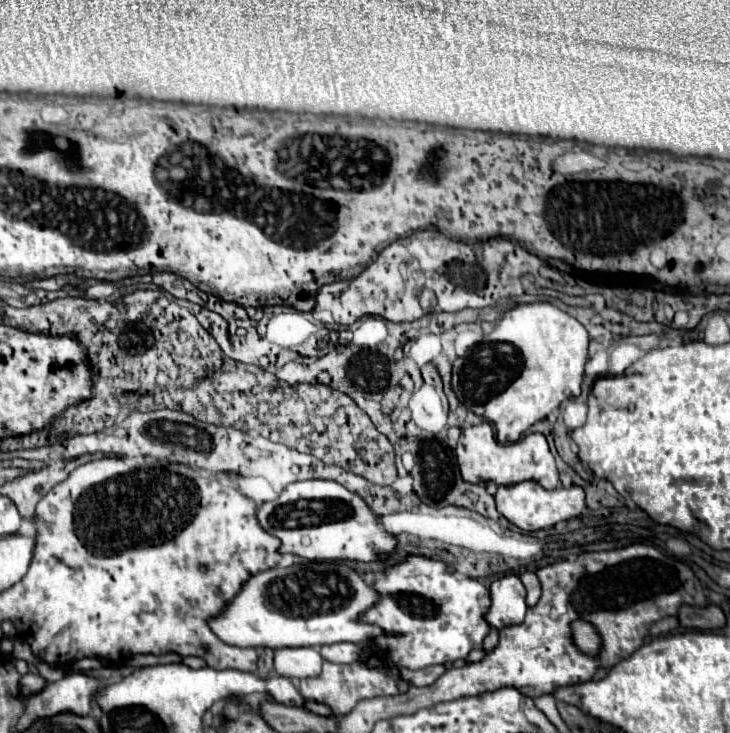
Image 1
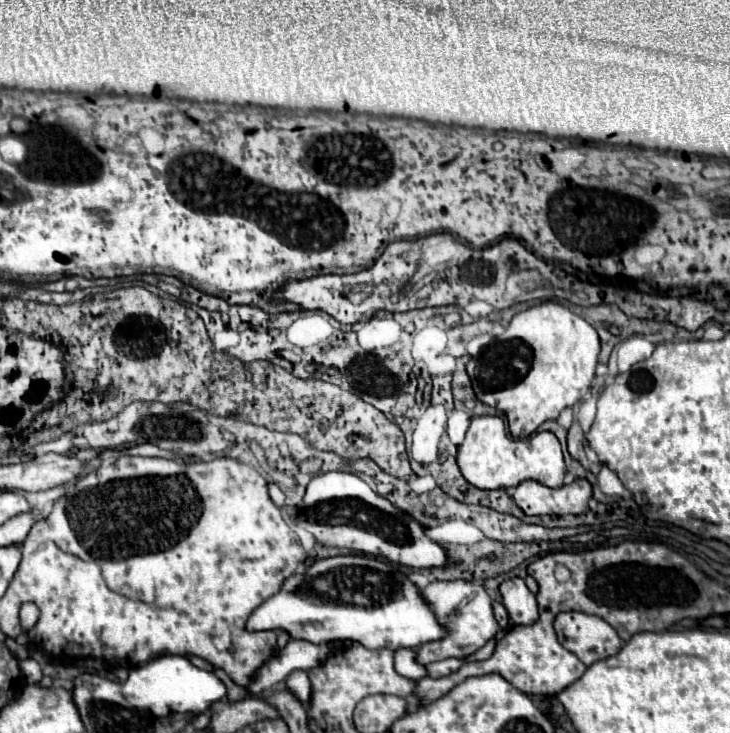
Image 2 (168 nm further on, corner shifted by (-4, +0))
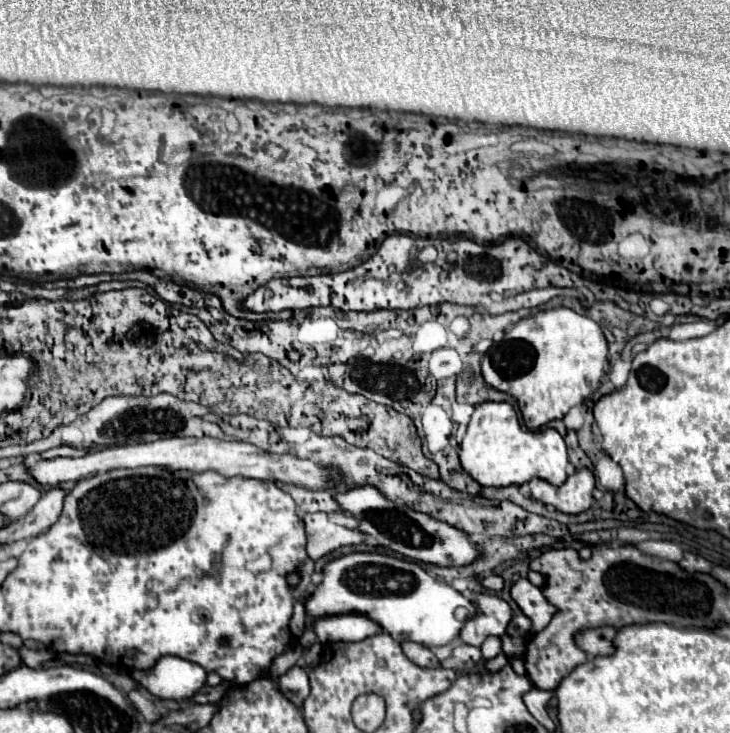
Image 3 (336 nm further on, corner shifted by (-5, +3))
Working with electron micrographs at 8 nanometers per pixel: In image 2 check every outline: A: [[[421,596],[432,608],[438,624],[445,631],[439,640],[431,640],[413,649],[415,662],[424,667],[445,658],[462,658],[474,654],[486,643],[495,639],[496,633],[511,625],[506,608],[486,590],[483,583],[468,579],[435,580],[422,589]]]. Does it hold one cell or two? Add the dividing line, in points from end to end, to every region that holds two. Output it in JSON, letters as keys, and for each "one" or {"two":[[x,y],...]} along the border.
{"A":{"two":[[494,598],[492,601],[493,615],[500,629]]}}

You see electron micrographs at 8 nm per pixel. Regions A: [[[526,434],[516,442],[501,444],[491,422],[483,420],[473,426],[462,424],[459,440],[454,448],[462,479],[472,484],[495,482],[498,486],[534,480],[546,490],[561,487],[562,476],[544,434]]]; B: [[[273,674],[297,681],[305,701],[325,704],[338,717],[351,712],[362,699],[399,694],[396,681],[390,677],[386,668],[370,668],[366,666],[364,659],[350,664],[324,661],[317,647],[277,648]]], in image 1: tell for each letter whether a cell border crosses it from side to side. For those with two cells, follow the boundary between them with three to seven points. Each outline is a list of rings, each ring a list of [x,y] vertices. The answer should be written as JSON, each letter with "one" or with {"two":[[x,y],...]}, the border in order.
{"A":"one","B":{"two":[[325,661],[317,675],[296,680]]}}

